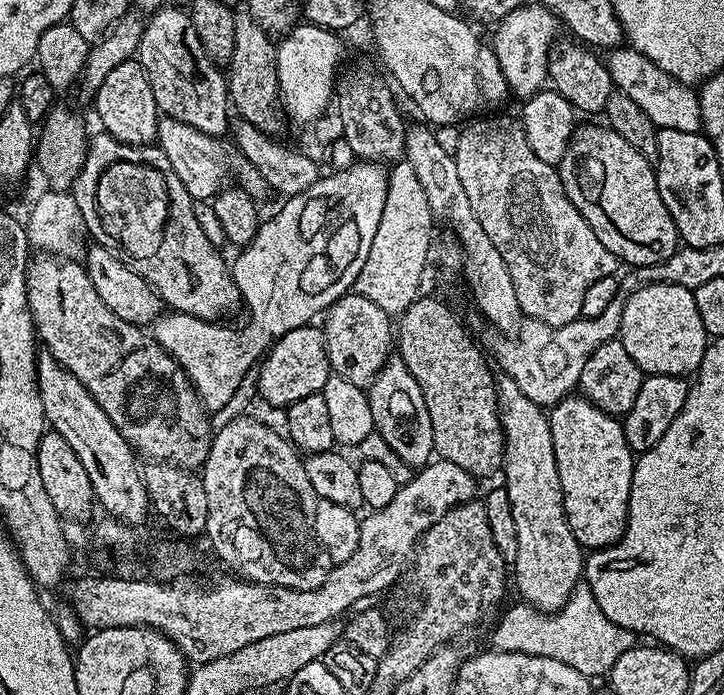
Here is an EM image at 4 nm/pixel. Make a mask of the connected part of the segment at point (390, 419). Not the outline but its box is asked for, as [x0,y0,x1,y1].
[366,358,436,470]

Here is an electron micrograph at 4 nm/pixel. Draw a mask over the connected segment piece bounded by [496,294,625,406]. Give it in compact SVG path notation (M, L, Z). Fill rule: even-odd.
M617 294L614 302L594 318L583 318L566 326L550 326L537 320L525 319L518 338L500 338L496 344L496 356L500 359L503 375L518 382L518 390L530 398L530 402L541 406L551 406L563 400L579 385L582 366L588 357L602 346L602 342L617 339L625 297Z

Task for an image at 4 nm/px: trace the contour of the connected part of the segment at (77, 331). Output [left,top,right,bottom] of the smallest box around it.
[28,255,214,470]

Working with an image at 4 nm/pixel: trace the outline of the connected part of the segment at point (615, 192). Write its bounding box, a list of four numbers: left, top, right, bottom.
[558,124,681,268]

